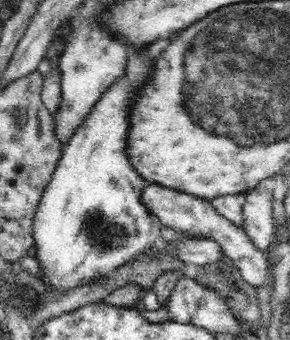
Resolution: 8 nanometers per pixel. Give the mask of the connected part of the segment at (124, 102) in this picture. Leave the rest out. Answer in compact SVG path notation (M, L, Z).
M158 42L130 56L126 76L110 86L110 90L102 96L102 100L98 100L98 106L94 106L90 116L86 118L86 124L78 128L76 136L62 150L52 180L46 184L46 190L40 198L32 224L36 260L40 260L40 274L36 278L42 282L42 286L48 292L62 296L66 292L72 292L74 288L86 286L86 282L92 282L94 278L106 278L110 276L110 272L138 260L148 250L154 250L156 246L162 244L162 236L160 236L162 222L160 218L156 218L156 214L152 214L142 204L146 182L128 164L124 156L124 140L126 140L132 90L148 78L152 70L152 62L158 56L158 52L164 50L164 46L166 46L164 42Z

